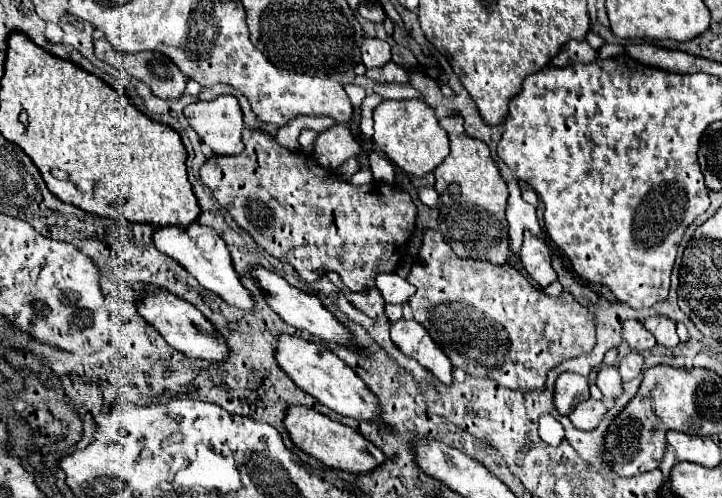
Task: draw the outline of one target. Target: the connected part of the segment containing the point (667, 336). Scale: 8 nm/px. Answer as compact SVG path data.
M655 316L655 318L647 318L645 320L645 328L651 330L651 334L655 336L657 344L667 346L667 348L675 348L679 344L679 336L675 332L675 324L667 318L667 316Z

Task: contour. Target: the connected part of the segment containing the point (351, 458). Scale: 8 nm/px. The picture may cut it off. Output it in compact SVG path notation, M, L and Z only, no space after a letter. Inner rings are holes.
M303 406L289 408L287 416L285 416L285 426L287 426L295 446L299 446L303 452L311 454L313 458L321 460L329 468L343 470L349 474L369 474L375 468L383 466L383 460L387 460L387 456L383 456L383 452L377 446L373 446L369 440L365 440L359 432L355 432L353 428L343 426L339 422L333 422L331 418L319 414L313 408L303 408Z

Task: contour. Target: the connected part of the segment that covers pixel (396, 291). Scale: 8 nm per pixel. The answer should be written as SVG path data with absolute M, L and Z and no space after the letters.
M379 272L377 288L379 288L379 292L387 304L405 304L415 294L415 286L409 284L399 274Z

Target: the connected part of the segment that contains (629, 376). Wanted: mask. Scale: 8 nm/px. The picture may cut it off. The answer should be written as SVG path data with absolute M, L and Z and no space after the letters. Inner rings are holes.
M631 352L619 360L619 372L623 382L633 380L637 374L643 372L643 356L639 352Z

